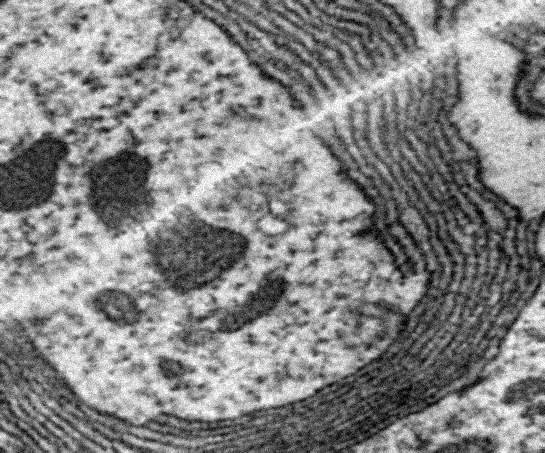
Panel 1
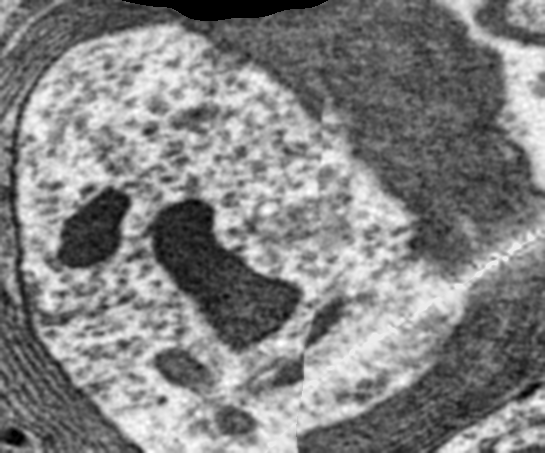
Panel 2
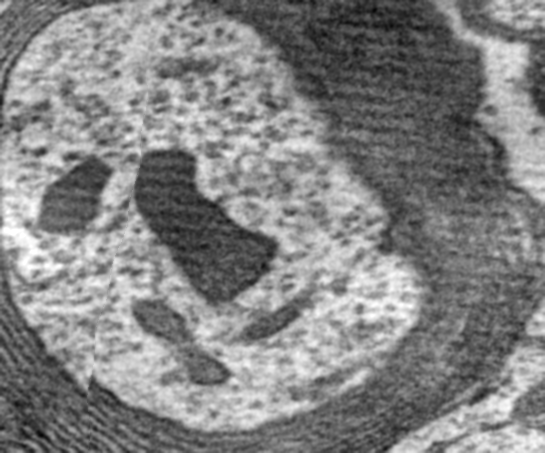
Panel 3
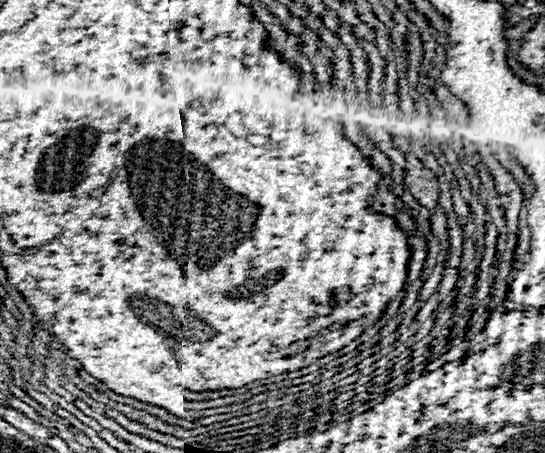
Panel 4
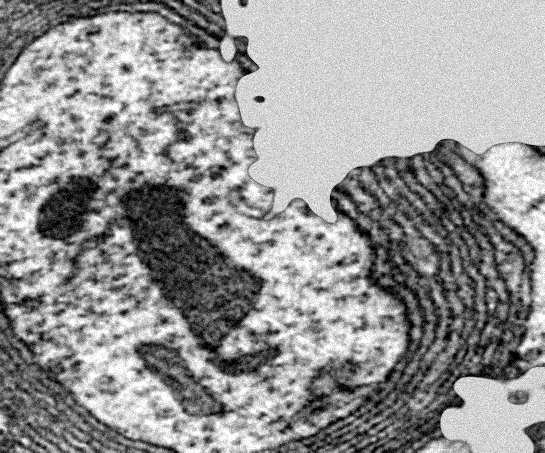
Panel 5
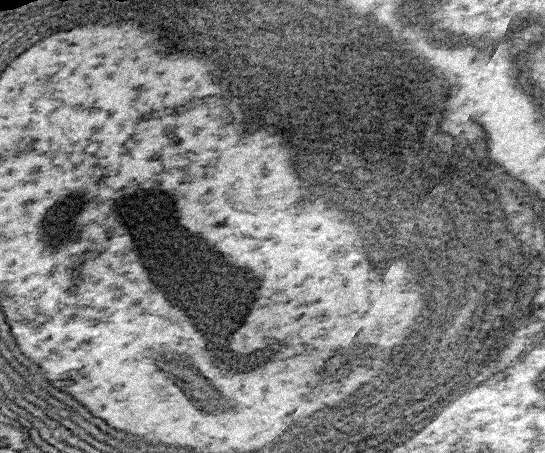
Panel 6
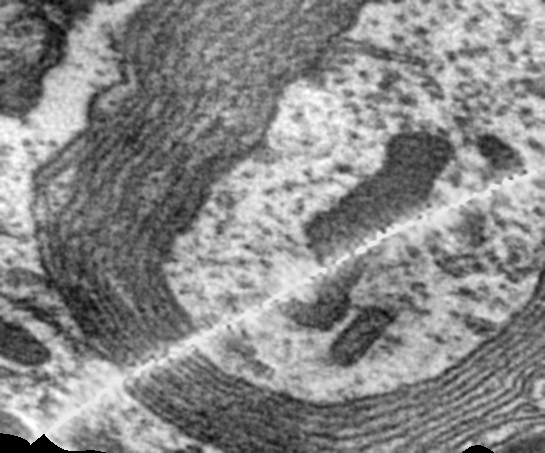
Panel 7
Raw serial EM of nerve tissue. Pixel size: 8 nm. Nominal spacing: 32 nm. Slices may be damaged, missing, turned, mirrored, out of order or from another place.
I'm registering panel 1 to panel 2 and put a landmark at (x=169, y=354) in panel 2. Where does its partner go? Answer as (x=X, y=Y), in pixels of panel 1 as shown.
(x=109, y=295)

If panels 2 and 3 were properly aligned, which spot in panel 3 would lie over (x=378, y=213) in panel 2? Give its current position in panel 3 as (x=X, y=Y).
(x=357, y=201)

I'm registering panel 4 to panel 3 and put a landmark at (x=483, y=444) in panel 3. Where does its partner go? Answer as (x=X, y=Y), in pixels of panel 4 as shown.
(x=471, y=406)

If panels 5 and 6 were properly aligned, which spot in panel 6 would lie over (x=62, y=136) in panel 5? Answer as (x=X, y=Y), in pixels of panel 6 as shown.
(x=52, y=149)

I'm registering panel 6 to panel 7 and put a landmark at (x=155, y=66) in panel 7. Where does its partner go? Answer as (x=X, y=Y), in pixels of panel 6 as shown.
(x=405, y=118)

